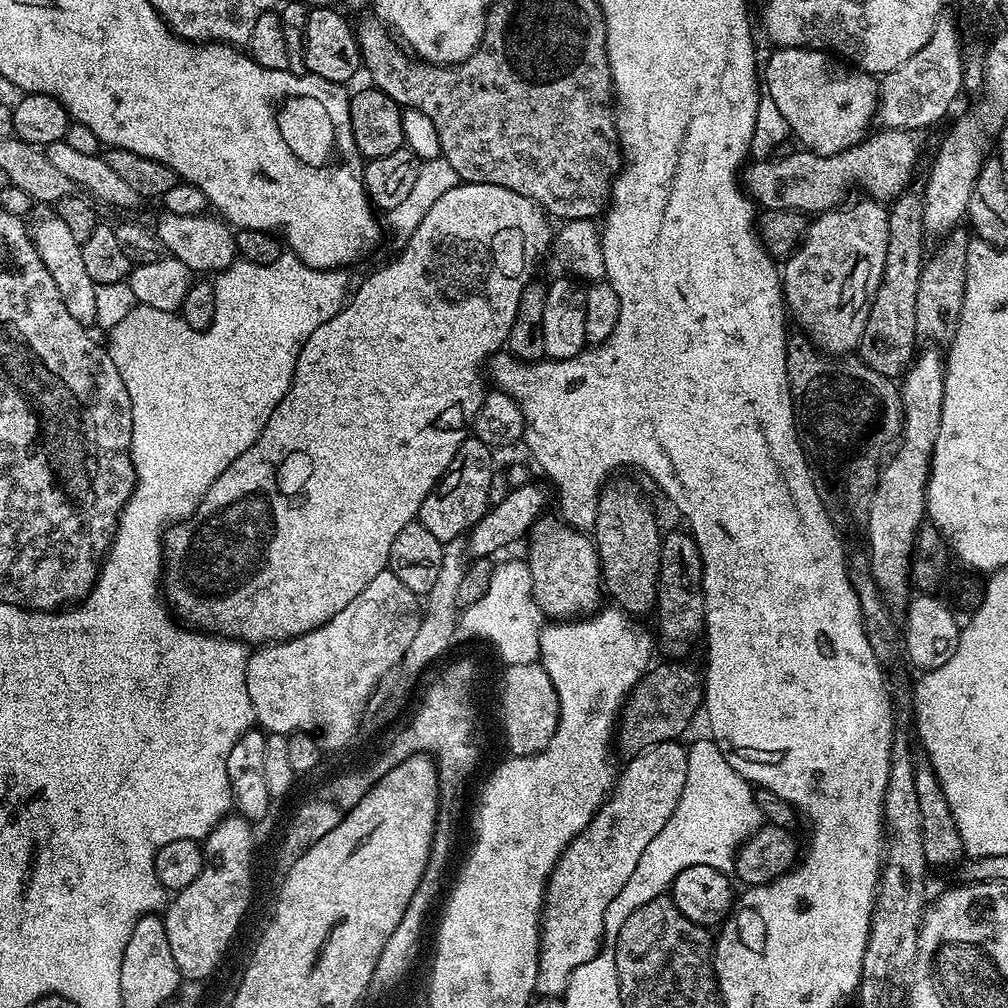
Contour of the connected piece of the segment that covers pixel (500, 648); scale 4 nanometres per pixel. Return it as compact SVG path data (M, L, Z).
M523 559L497 563L490 574L490 587L486 594L482 594L478 602L467 605L458 616L459 631L492 644L505 665L539 661L541 627L542 613L532 596L530 570Z

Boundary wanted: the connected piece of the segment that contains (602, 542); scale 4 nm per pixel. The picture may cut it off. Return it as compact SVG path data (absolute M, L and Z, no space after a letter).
M611 477L597 497L592 541L599 554L605 593L614 597L615 605L625 613L640 618L640 615L649 615L655 609L663 537L641 490L632 479L618 477Z

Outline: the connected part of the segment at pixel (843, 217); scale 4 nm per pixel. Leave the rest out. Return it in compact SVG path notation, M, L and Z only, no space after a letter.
M871 198L860 199L864 200L834 208L830 212L819 213L809 223L803 240L796 245L795 252L782 264L787 311L796 315L797 322L804 327L801 328L803 335L807 336L821 353L837 358L855 353L859 349L862 330L866 330L866 322L870 318L870 310L886 262L888 208Z

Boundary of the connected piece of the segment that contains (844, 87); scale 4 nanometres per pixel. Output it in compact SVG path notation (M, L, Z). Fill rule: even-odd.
M777 47L776 51L768 60L766 68L762 70L762 80L766 91L767 99L774 102L774 106L778 106L778 110L782 113L782 118L786 118L788 123L788 131L793 137L797 136L801 140L803 147L810 152L817 152L823 156L829 156L830 154L838 154L842 150L852 148L854 145L860 143L865 136L869 133L869 126L873 120L875 121L878 109L879 109L879 90L880 80L877 79L873 73L863 72L858 67L845 64L840 61L835 55L831 53L823 52L820 49L812 48L794 48L794 47Z

